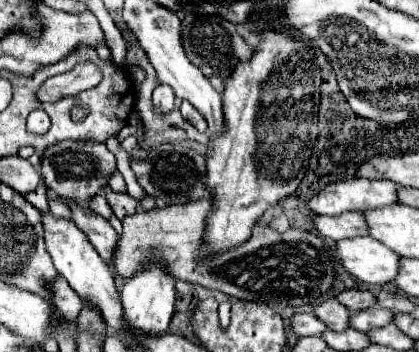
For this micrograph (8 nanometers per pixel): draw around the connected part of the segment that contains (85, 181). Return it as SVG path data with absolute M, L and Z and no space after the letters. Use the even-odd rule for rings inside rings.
M63 140L59 144L47 146L45 164L41 164L43 184L61 198L67 196L73 200L93 198L107 184L111 172L115 172L115 156L105 144L95 140Z

